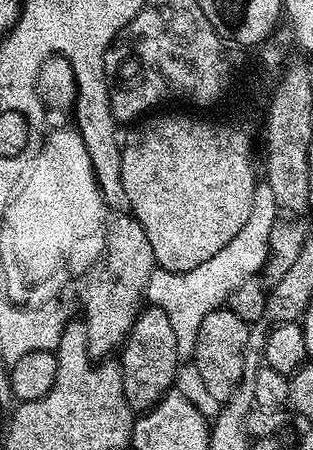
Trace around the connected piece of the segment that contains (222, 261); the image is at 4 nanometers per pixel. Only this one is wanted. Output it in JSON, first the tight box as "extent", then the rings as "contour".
{"extent":[146,179,279,360],"contour":[[[265,179],[258,180],[251,201],[251,214],[239,234],[219,249],[208,261],[185,271],[164,270],[155,267],[148,278],[146,300],[154,307],[163,309],[174,330],[178,360],[192,358],[199,324],[217,307],[224,306],[229,296],[251,278],[256,278],[268,264],[271,229],[279,219],[279,205],[271,185]]]}

